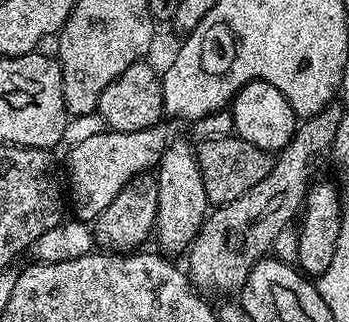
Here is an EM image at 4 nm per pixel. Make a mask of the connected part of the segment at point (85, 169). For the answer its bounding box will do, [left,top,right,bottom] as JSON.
[67,124,169,223]

